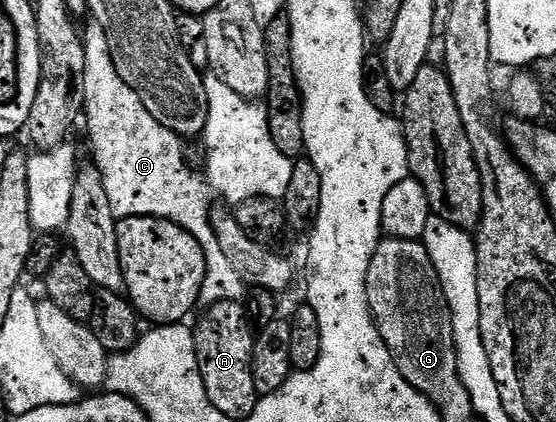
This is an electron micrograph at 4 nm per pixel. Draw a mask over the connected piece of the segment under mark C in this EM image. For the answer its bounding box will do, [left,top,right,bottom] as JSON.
[84,21,248,307]

